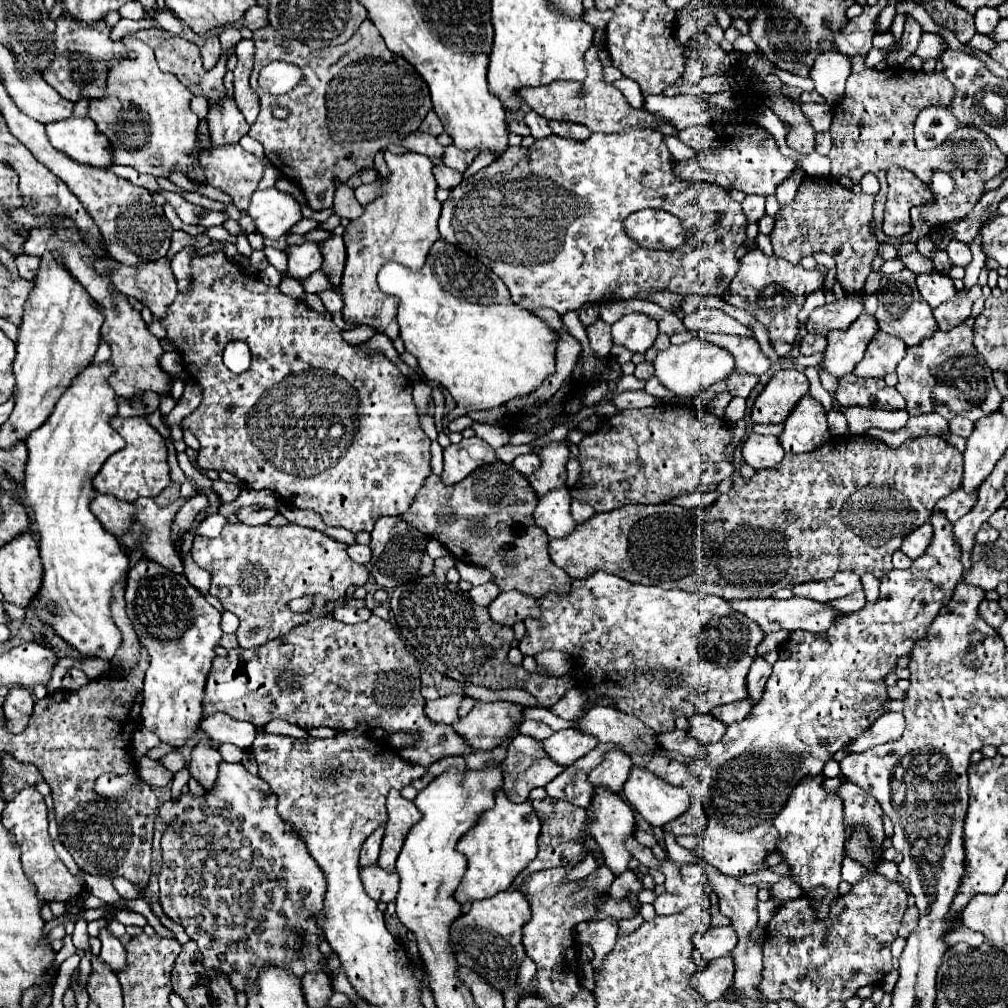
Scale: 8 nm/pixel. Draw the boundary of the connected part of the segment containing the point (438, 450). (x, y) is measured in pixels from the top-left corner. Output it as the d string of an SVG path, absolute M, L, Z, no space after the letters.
M437 440L431 442L430 466L433 474L440 475L443 471L443 448Z

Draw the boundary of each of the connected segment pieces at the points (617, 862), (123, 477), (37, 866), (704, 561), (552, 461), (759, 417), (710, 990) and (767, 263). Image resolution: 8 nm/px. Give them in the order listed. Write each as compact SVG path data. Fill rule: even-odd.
M595 789L595 797L593 797L587 811L589 811L589 817L593 819L589 833L593 835L593 839L601 847L605 863L609 865L609 869L619 877L621 873L627 871L627 865L629 865L629 859L631 859L631 853L625 849L623 841L625 841L625 837L633 835L633 829L635 829L633 811L617 793L609 793L609 789Z
M137 425L133 429L123 431L123 439L127 439L125 449L111 455L101 471L95 475L95 491L97 493L113 493L117 499L133 503L137 497L157 497L165 487L169 487L169 465L167 465L167 445L163 437L147 427Z
M35 787L23 789L13 801L7 803L3 811L3 825L15 835L19 847L21 847L21 863L25 869L25 875L33 881L37 887L37 895L41 901L67 901L69 897L79 897L83 887L79 885L77 877L69 873L69 869L63 865L63 861L57 857L53 849L52 840L48 833L48 809L43 801L43 795Z
M843 435L843 437L831 437L825 445L821 445L815 451L809 453L787 453L785 459L773 467L773 469L761 469L751 479L735 477L733 487L729 493L721 495L711 507L707 509L685 509L677 507L673 503L665 505L625 505L621 509L615 509L611 513L597 513L587 523L577 525L577 529L563 537L563 539L551 539L549 553L551 559L557 563L557 567L565 569L571 579L585 579L589 573L595 573L597 569L613 573L617 577L623 577L625 581L639 583L639 585L657 585L661 589L681 589L689 593L705 593L705 595L719 595L723 599L767 599L779 589L793 589L799 583L805 581L819 581L829 579L839 571L853 571L857 575L871 573L875 577L883 577L893 569L891 555L901 547L903 539L913 533L913 529L919 529L929 517L935 507L935 503L941 497L947 497L955 489L961 487L963 477L963 453L949 445L941 437L917 437L911 441L905 441L899 449L891 449L883 441L877 441L867 435Z
M563 441L551 443L543 449L537 451L537 455L541 457L543 465L539 471L535 471L529 477L529 483L533 487L533 491L537 493L537 497L543 497L543 493L549 493L549 489L561 489L567 487L567 459L569 459L569 449L565 447Z
M795 369L777 371L757 397L751 419L755 423L783 423L793 411L793 405L809 393L809 381L805 373Z
M721 957L717 961L707 963L703 971L697 971L691 977L691 987L701 995L705 1001L717 1001L723 997L723 993L733 985L733 973L735 973L735 959Z
M753 249L745 253L745 257L741 259L741 267L735 275L735 281L731 281L729 291L727 295L723 295L723 299L755 315L755 319L767 327L771 335L771 345L777 351L777 355L785 357L797 343L797 313L801 305L805 303L807 295L821 287L823 275L819 271L807 271L801 265L791 265L781 257L767 257L759 249Z

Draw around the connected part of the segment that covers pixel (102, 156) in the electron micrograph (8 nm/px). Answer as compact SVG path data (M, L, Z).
M71 117L67 121L49 123L45 129L51 145L69 159L97 169L109 169L115 165L109 139L97 131L97 125L93 125L91 117Z

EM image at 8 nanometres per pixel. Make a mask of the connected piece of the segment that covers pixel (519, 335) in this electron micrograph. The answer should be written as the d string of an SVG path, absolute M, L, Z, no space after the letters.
M439 239L429 251L425 267L417 273L397 263L385 263L377 275L377 281L383 293L401 299L397 321L405 349L417 357L427 379L441 383L457 403L449 419L471 411L493 409L515 397L525 397L555 373L555 331L549 329L535 313L515 305L505 283L487 265L463 253L455 245Z

